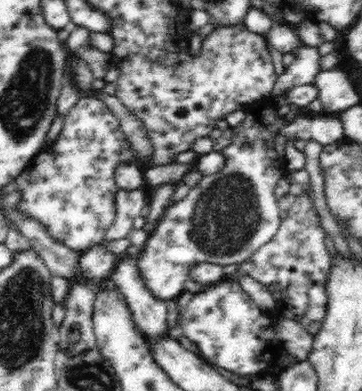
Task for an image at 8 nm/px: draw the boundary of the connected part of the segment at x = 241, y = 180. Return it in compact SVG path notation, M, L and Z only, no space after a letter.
M273 96L245 106L245 121L231 127L235 134L233 142L220 152L225 167L215 175L204 176L185 198L168 205L157 220L158 225L149 234L144 252L137 258L144 285L156 299L177 300L193 265L208 262L225 266L245 262L275 237L283 219L274 191L288 171L285 162L288 141L316 141L328 146L345 137L342 121L336 116L306 116L304 113L279 116Z

